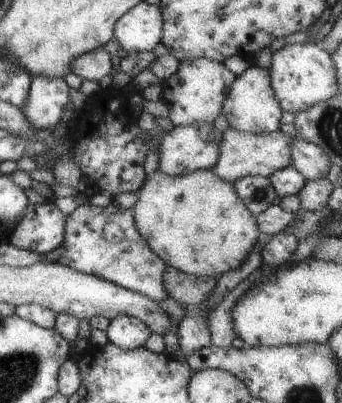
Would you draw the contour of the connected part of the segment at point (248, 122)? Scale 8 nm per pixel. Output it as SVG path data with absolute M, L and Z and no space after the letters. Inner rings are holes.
M249 66L241 75L236 76L228 89L223 102L222 113L230 127L245 133L271 133L279 130L279 120L283 109L279 107L267 68Z

